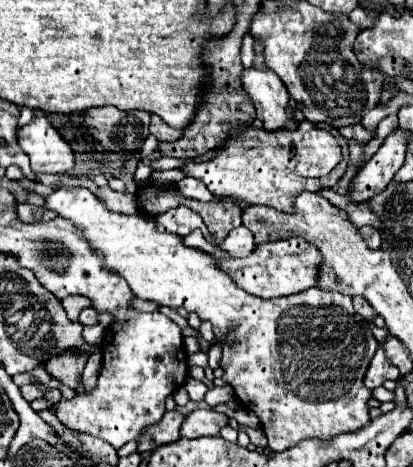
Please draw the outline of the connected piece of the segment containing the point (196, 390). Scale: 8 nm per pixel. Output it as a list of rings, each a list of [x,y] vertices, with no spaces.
[[[191,377],[186,379],[183,387],[186,389],[190,399],[196,402],[202,401],[206,392],[208,391],[207,386],[203,382]]]

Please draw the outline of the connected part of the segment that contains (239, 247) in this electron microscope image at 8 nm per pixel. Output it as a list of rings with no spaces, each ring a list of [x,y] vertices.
[[[240,225],[230,231],[230,235],[224,239],[224,243],[220,247],[226,253],[230,253],[232,257],[246,257],[254,251],[254,237],[244,225]]]

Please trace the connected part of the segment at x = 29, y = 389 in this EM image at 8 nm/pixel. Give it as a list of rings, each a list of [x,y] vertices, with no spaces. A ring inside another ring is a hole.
[[[48,383],[48,387],[24,385],[20,387],[20,393],[22,393],[22,397],[24,397],[26,401],[34,401],[34,399],[38,399],[38,397],[44,397],[44,393],[46,393],[48,389],[52,389],[52,387],[56,387],[56,385],[54,385],[54,383]]]

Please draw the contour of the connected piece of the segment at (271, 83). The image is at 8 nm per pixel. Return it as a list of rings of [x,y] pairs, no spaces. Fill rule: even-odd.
[[[250,67],[242,73],[242,85],[250,95],[256,107],[256,117],[262,121],[266,131],[298,127],[294,115],[286,113],[290,105],[290,95],[278,75],[274,75],[272,71],[258,71]]]

